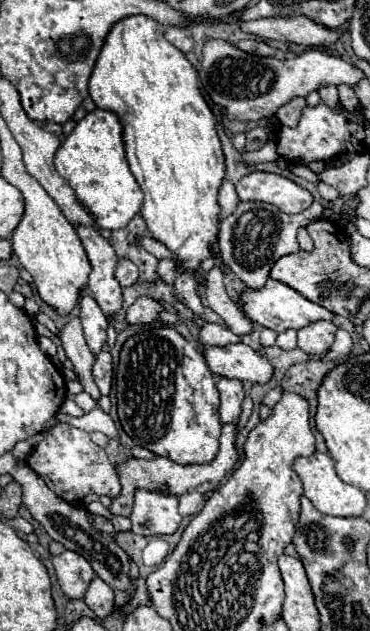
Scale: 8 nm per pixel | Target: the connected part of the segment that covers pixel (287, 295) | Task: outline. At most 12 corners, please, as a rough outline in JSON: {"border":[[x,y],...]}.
{"border":[[269,278],[241,294],[243,312],[257,324],[285,332],[333,312]]}

